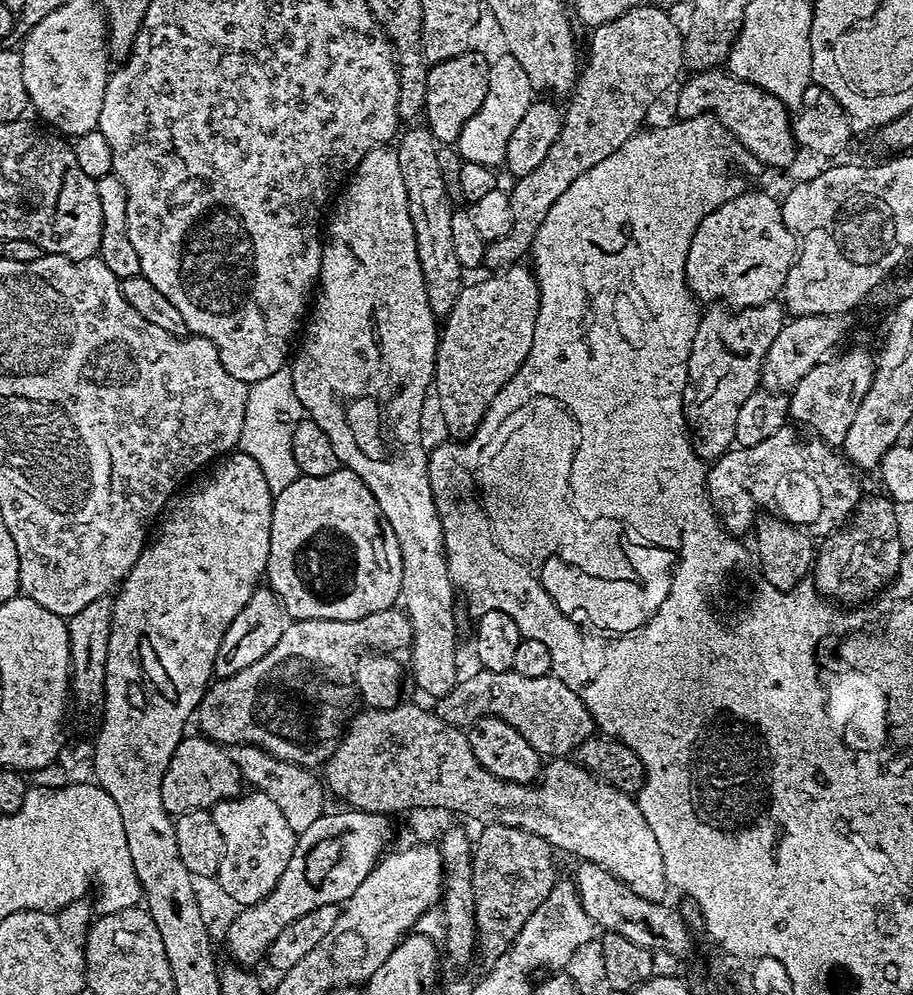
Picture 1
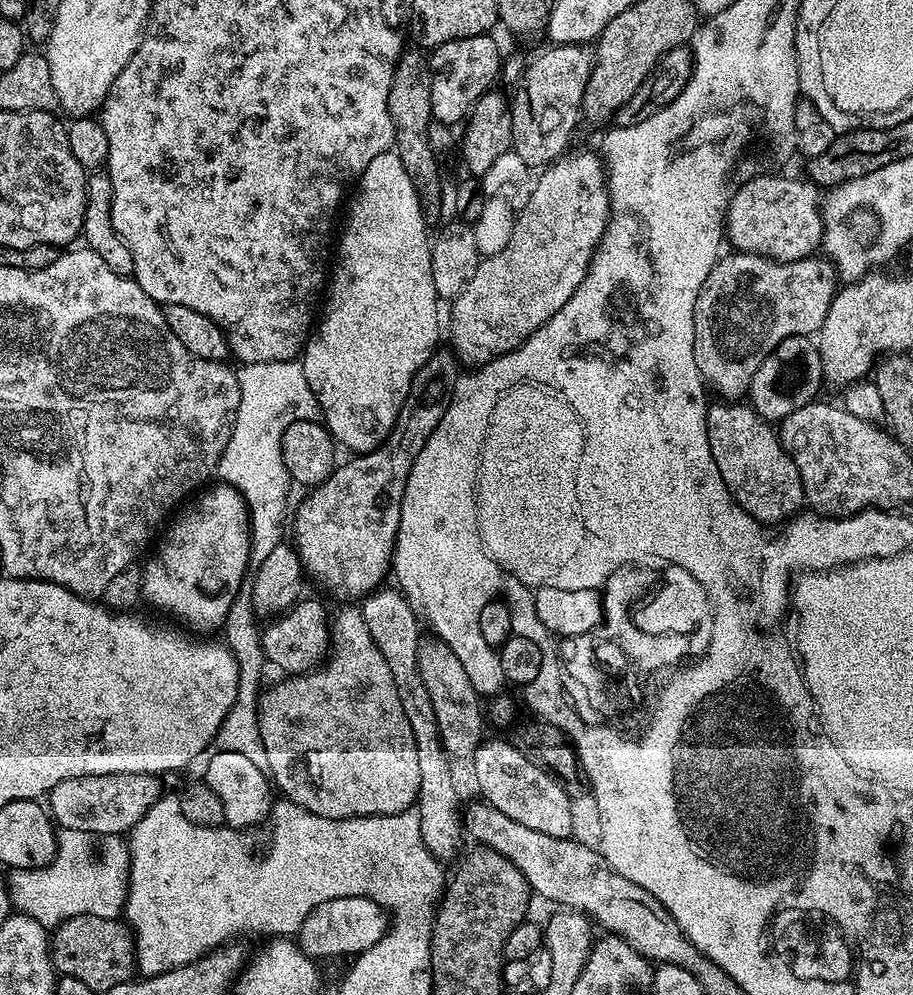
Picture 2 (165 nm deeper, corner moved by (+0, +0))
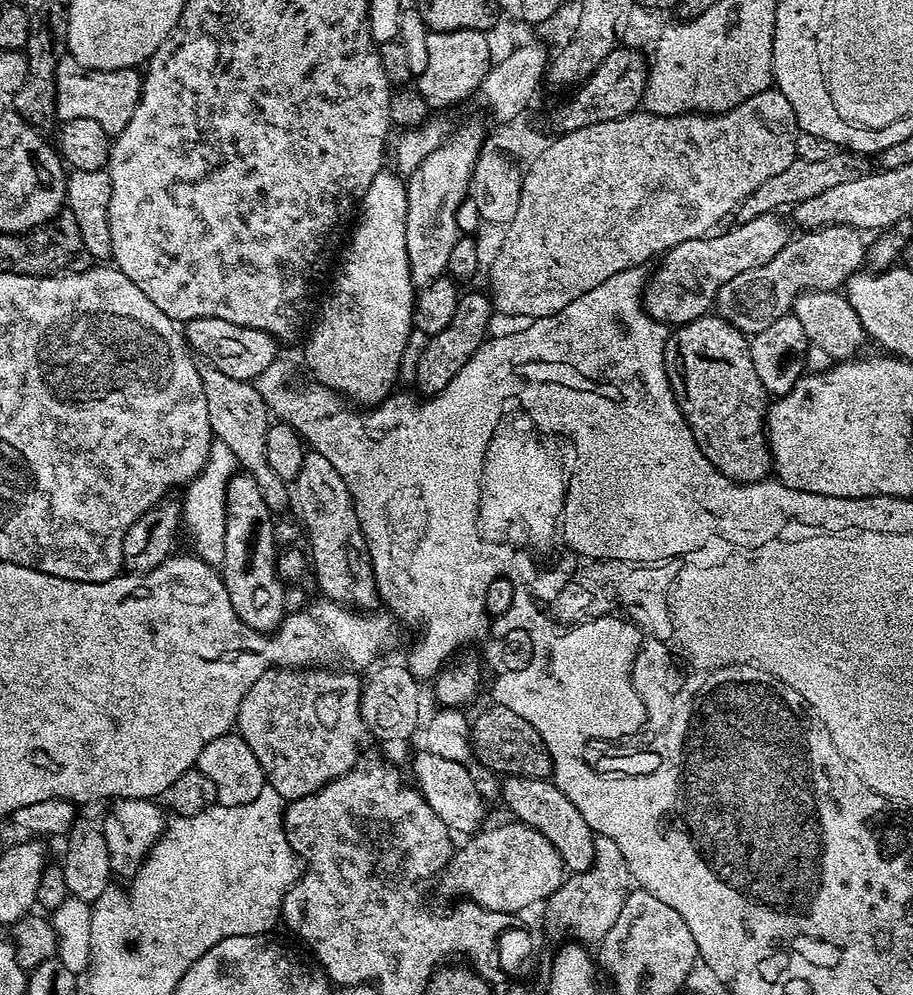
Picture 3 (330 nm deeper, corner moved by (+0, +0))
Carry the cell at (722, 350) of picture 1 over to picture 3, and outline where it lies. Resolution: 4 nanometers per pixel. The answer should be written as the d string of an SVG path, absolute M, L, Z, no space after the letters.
M831 224L828 228L813 228L799 233L801 236L789 239L788 244L766 262L766 266L758 266L754 270L746 270L746 274L738 274L722 286L718 292L715 307L719 315L731 321L736 328L745 334L755 334L766 330L774 322L793 311L801 292L814 292L818 288L839 289L847 285L855 272L861 271L866 264L866 240L863 240L861 229L851 228L849 224Z

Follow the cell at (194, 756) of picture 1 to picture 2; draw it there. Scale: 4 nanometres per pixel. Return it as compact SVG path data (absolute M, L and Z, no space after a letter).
M102 774L66 778L66 782L58 782L58 786L54 786L54 790L48 793L46 808L51 819L53 816L61 829L88 832L95 838L119 837L121 834L131 833L142 814L146 814L146 810L150 810L150 806L154 806L154 802L160 799L160 783L161 777L146 774Z

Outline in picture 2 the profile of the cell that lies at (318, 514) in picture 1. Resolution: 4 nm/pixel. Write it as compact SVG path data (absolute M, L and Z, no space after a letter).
M437 350L414 374L410 394L406 394L406 402L400 411L400 417L396 419L396 425L392 427L391 434L380 443L374 452L353 455L352 460L341 463L333 468L326 478L326 482L316 485L307 493L308 497L300 504L296 512L296 521L290 524L290 532L296 535L294 547L303 564L303 571L313 576L326 591L340 602L356 602L375 592L381 587L384 575L389 575L392 566L392 549L396 546L398 534L398 522L400 521L400 507L404 497L404 487L410 478L410 470L430 434L442 422L445 410L448 409L448 401L452 399L452 389L458 379L458 361L451 351Z

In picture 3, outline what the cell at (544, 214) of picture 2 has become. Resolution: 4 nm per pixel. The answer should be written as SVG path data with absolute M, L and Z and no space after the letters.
M775 87L766 89L743 100L738 106L734 106L729 112L717 112L705 114L702 112L684 112L681 116L658 116L647 110L632 110L627 114L617 115L615 120L603 120L590 126L582 126L573 132L557 135L551 141L549 148L543 151L543 155L533 164L527 165L523 173L524 182L521 188L521 205L518 212L506 225L508 233L502 244L502 252L490 266L492 272L491 299L495 307L512 316L555 316L563 312L574 298L594 290L594 286L602 286L614 274L624 272L628 268L647 265L647 260L663 257L669 248L678 246L682 242L701 239L713 231L728 215L735 213L766 178L774 178L774 174L782 174L790 162L798 159L796 155L796 134L798 125L794 106Z

